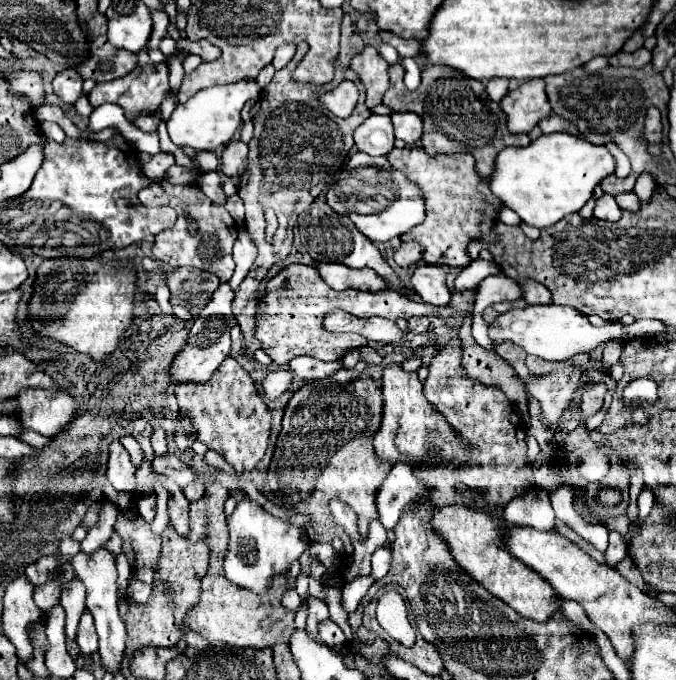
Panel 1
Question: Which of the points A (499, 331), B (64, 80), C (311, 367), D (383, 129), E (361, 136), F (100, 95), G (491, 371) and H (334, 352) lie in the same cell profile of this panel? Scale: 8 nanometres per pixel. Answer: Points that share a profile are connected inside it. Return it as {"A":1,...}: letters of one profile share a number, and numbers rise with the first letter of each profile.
{"A":1,"B":2,"C":3,"D":4,"E":4,"F":5,"G":6,"H":7}

